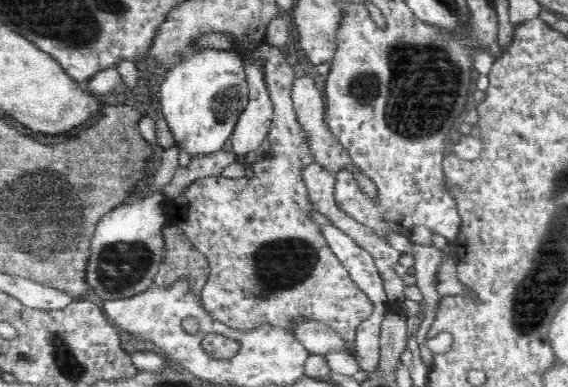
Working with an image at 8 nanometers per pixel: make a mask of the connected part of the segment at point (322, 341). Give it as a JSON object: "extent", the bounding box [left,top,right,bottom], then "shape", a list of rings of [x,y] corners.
{"extent":[294,319,344,355],"shape":[[[305,319],[294,324],[294,337],[310,354],[326,355],[328,352],[344,353],[344,340],[331,327]]]}

